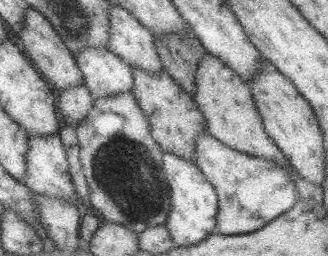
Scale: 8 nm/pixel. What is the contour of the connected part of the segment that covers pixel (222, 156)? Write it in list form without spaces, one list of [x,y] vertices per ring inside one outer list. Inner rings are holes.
[[[209,131],[198,140],[196,162],[208,174],[220,193],[220,220],[217,233],[244,236],[255,233],[294,208],[300,194],[294,177],[284,165],[233,149]]]

